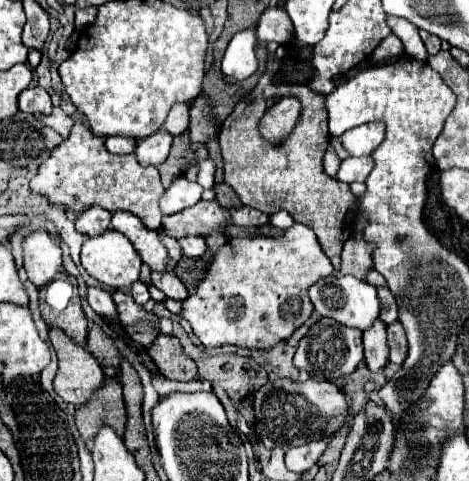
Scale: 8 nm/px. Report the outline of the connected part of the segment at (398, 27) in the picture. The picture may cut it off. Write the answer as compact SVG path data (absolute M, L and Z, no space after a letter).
M388 16L388 26L402 40L406 52L412 58L422 60L422 62L428 60L428 52L426 52L422 40L418 36L418 28L416 26L412 26L410 22L404 22L404 18L392 18L392 16Z

